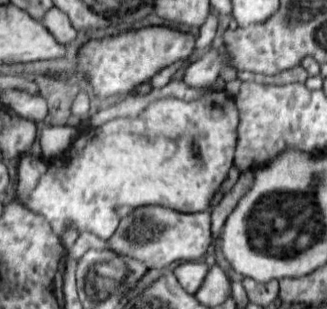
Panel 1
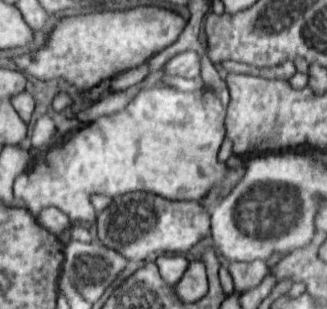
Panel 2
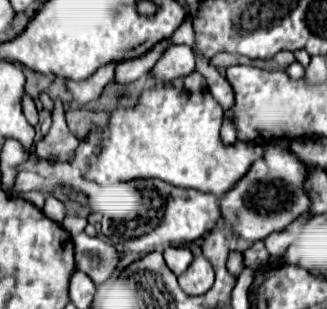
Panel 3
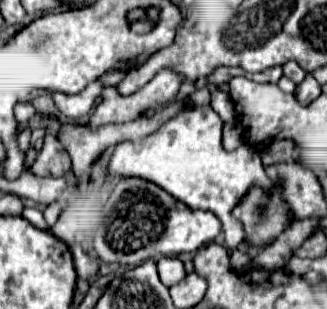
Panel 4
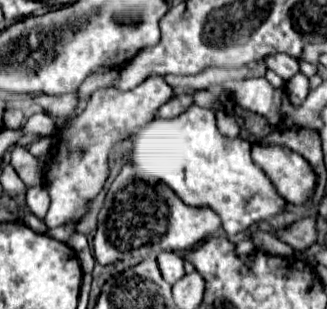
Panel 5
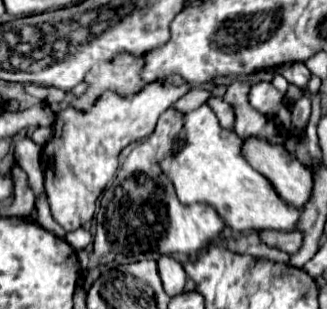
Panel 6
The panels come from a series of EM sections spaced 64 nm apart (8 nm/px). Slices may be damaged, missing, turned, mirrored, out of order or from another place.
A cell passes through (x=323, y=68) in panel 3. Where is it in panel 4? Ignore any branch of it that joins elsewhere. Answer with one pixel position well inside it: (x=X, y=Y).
(x=310, y=90)

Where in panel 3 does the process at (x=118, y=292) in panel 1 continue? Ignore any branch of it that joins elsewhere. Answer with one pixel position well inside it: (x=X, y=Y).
(x=96, y=256)

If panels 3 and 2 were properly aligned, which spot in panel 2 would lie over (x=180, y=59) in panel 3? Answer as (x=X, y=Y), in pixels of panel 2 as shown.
(x=181, y=65)

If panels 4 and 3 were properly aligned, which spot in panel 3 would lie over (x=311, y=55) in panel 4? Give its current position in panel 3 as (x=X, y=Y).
(x=316, y=42)

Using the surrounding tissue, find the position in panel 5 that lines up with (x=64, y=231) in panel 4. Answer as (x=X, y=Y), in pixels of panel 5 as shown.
(x=65, y=235)

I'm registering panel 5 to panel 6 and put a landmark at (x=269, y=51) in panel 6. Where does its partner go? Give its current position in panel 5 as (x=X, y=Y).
(x=252, y=45)

